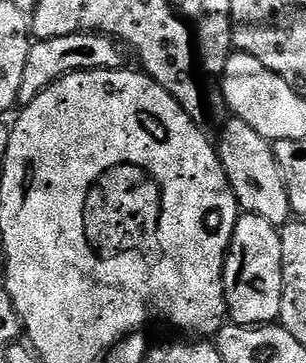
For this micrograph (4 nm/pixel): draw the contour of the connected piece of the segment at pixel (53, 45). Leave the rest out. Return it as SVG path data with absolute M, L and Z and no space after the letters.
M72 34L55 36L34 41L27 52L27 65L23 72L23 84L19 88L21 106L31 104L39 92L43 92L53 82L77 70L120 70L126 65L121 55L122 47L107 34Z

